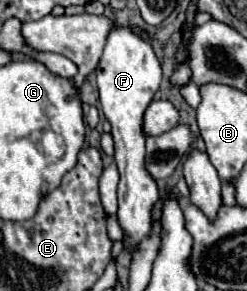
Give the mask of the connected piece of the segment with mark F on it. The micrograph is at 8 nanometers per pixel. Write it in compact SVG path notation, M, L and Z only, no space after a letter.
M121 26L113 28L101 62L95 70L99 94L101 94L101 110L105 118L113 126L115 138L115 162L119 166L121 182L119 182L119 224L125 230L125 244L135 250L137 244L151 232L151 208L159 198L159 190L151 174L143 166L145 158L145 134L143 134L143 112L153 100L155 92L161 84L161 64L153 52L153 46L145 42L131 28Z

